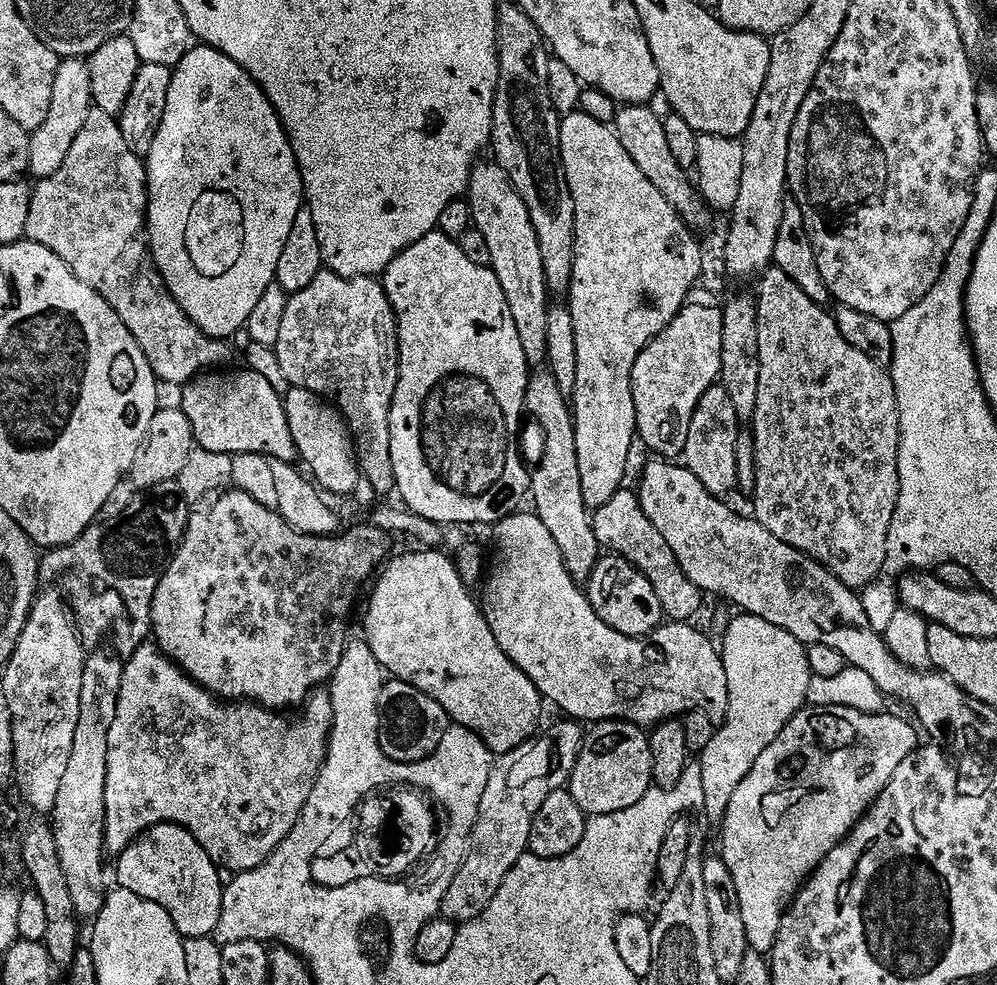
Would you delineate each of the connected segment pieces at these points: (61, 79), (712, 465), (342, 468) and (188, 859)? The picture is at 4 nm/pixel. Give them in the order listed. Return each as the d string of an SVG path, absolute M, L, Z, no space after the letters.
M64 58L56 65L54 78L54 94L50 98L50 114L46 114L46 122L31 133L30 162L28 172L36 180L50 178L50 174L58 174L62 162L70 155L70 146L74 146L74 138L78 138L78 130L82 130L82 122L86 122L86 114L94 107L90 90L90 72L88 65L80 58Z
M720 382L712 384L706 394L702 394L702 402L698 402L698 410L694 410L694 418L690 422L690 438L686 438L686 450L682 457L683 467L689 468L710 490L710 494L724 498L727 492L736 492L738 488L738 438L742 431L742 421L738 418L738 410L734 410L730 394Z
M291 387L283 398L286 422L290 422L290 434L294 434L296 455L312 471L311 479L316 479L315 483L325 493L351 497L361 475L356 461L356 445L352 442L347 420L327 400L310 390Z
M155 824L153 828L147 828L127 850L115 857L116 884L119 887L130 890L130 894L138 894L150 902L158 902L166 914L174 922L181 936L193 940L203 936L211 937L218 926L218 918L222 914L222 898L224 897L225 885L220 884L221 869L216 867L215 862L202 850L202 846L181 824Z

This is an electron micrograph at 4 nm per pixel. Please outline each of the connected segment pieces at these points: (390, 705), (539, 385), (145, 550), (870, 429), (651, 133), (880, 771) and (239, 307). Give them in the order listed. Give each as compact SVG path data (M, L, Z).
M389 679L385 683L378 698L378 718L382 750L399 764L417 764L433 756L450 727L446 710L442 710L434 698L401 680Z
M536 370L528 377L524 407L527 415L532 415L537 426L544 431L544 453L540 456L540 465L533 467L530 472L531 503L536 503L534 511L538 518L542 518L546 530L554 534L554 542L558 542L558 550L562 550L564 565L572 579L587 582L592 578L602 549L592 529L590 510L582 498L582 474L578 474L576 422L569 397L564 396L562 390L558 390L558 382L551 372Z
M137 498L130 506L126 506L126 510L122 510L122 514L97 519L74 543L51 549L41 559L40 575L45 581L54 579L56 572L68 572L64 576L63 591L76 617L76 630L85 645L100 646L107 636L112 636L111 647L116 655L127 658L149 639L152 603L160 585L160 577L184 540L184 531L188 529L190 512L187 507L184 508L171 508L164 500Z
M769 266L759 277L754 299L757 308L758 322L758 354L760 355L761 370L758 379L758 406L754 406L754 418L750 422L750 431L754 450L756 451L756 491L751 497L756 507L754 519L774 538L782 538L786 546L794 546L802 554L814 558L822 566L826 566L837 576L847 588L863 590L874 583L883 573L886 562L886 542L890 534L890 522L894 522L894 510L898 506L898 490L900 489L900 475L898 474L898 450L900 449L900 415L898 402L894 394L894 382L889 369L878 362L870 362L866 354L854 350L842 333L838 331L836 317L823 304L816 304L806 293L774 266Z
M629 104L621 107L616 113L614 131L618 142L622 142L622 150L634 158L634 166L654 182L654 186L674 206L674 210L683 218L684 223L693 230L704 228L708 224L710 209L700 195L700 189L690 177L689 169L678 166L678 161L674 159L674 153L670 150L666 142L666 130L661 113L656 113L652 106L643 104Z
M805 706L762 750L754 770L734 790L722 825L722 857L738 890L751 951L771 953L784 913L808 877L864 819L894 770L918 747L915 730L902 717L888 715L846 706Z
M194 46L172 69L170 78L170 94L166 94L166 114L162 114L162 122L158 126L158 134L154 138L154 146L150 146L150 154L146 157L148 170L148 247L152 260L160 272L168 293L176 299L178 306L198 326L198 330L216 340L228 340L236 331L247 325L254 306L258 306L262 294L271 284L277 283L276 271L278 260L285 249L286 238L293 229L300 208L305 207L304 180L300 177L300 167L292 149L292 140L284 128L280 116L274 110L270 98L260 89L258 82L234 62L234 58L226 58L218 50L207 46Z

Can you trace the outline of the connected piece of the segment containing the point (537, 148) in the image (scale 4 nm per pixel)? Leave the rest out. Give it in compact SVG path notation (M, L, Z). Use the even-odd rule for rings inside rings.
M514 2L508 4L501 3L496 10L496 44L500 48L500 73L498 74L498 86L496 87L496 97L494 98L494 114L492 115L492 139L490 141L491 151L496 151L494 156L495 163L502 166L502 170L506 170L506 174L510 178L510 182L514 182L514 190L518 190L518 194L522 198L522 202L526 202L526 210L530 214L530 222L534 222L534 234L538 234L538 250L542 250L542 266L544 267L544 280L548 283L549 293L556 292L567 293L572 286L572 275L574 274L574 198L570 194L570 186L566 178L566 170L562 162L562 154L560 153L560 121L562 119L559 112L556 111L554 102L550 98L550 90L548 89L548 62L550 59L550 49L545 41L544 33L538 30L538 26L530 17L523 12Z

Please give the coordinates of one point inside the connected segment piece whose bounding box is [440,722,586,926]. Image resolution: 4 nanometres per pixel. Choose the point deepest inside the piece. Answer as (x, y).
(520, 782)

